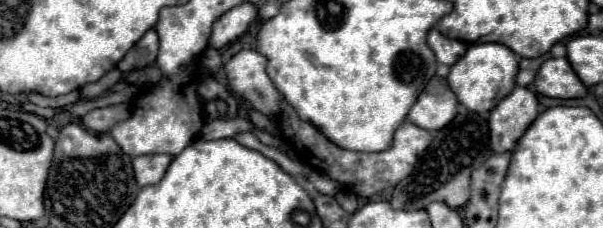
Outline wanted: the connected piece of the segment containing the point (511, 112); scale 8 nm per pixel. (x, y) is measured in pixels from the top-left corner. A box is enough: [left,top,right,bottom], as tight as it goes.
[488,86,538,152]

